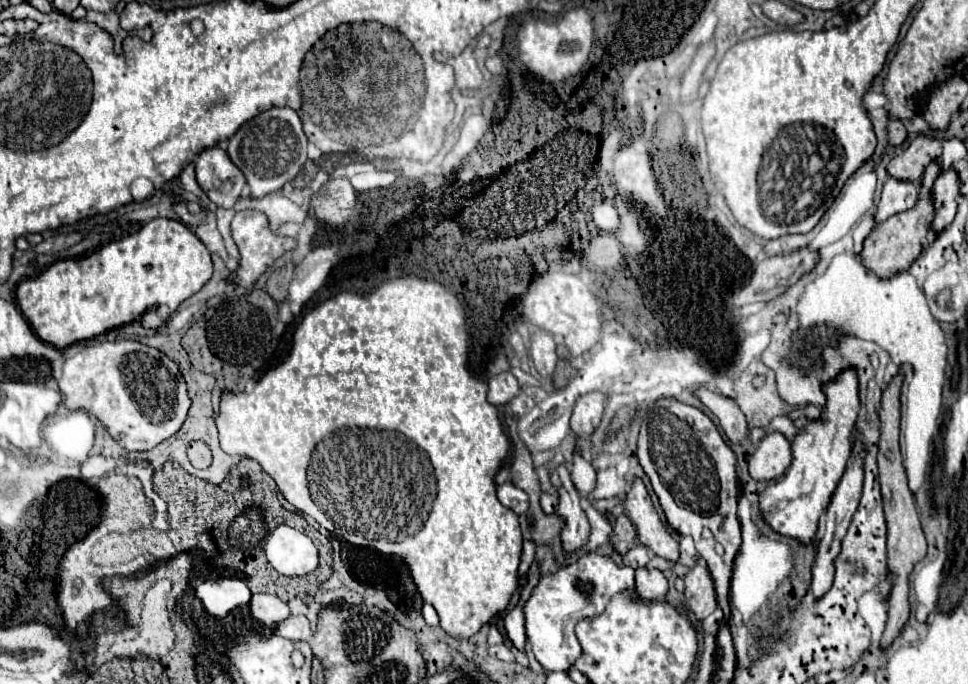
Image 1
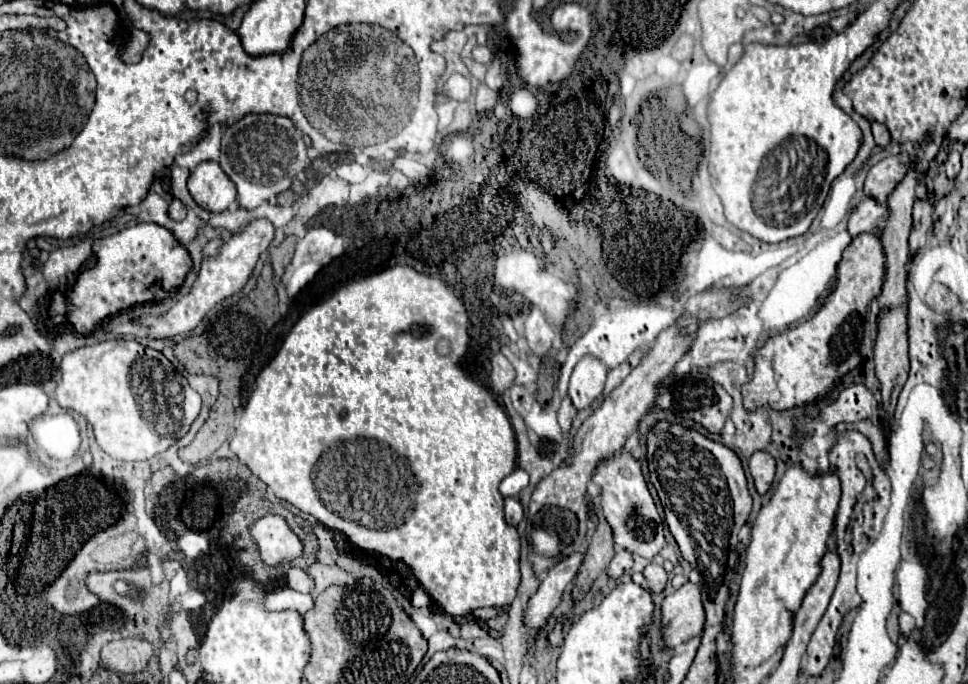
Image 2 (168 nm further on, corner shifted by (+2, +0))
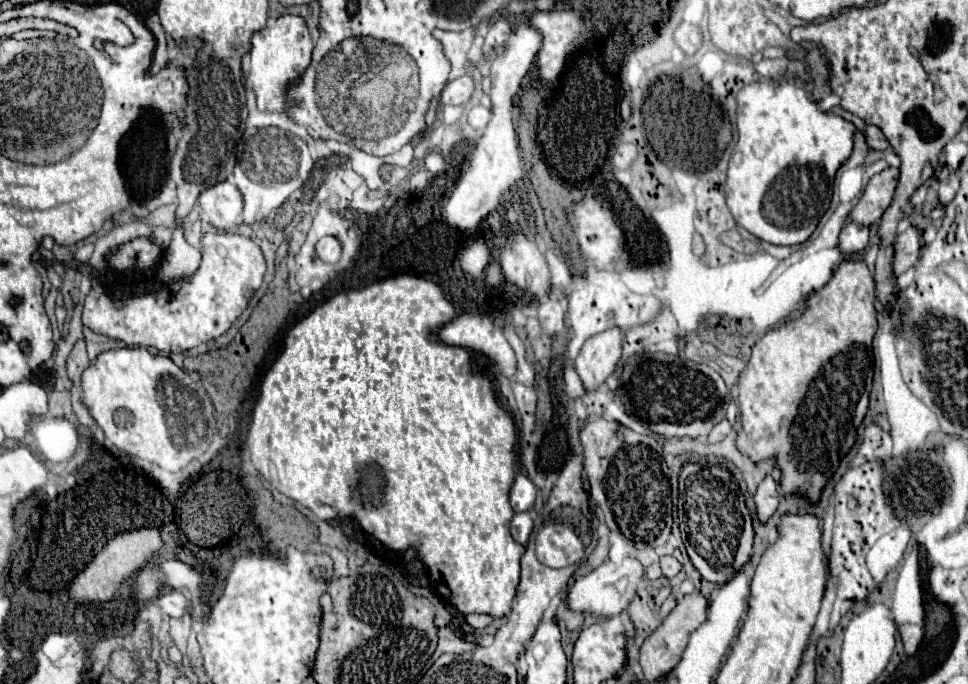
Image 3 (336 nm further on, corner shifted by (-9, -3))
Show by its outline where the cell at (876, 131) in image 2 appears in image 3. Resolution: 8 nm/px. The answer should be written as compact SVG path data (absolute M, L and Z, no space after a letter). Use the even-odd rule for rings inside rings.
M867 126L865 128L865 136L867 136L867 144L873 150L885 150L889 146L889 142L885 140L883 132L877 126Z

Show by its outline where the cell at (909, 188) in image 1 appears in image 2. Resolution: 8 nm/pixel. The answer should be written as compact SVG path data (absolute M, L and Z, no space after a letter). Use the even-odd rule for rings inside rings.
M864 199L848 215L848 233L856 237L860 233L876 231L884 225L886 219L888 219L886 205L880 205L874 199Z

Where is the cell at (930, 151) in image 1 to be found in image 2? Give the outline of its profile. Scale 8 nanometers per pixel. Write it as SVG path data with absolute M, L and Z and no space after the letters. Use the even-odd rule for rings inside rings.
M906 151L898 155L890 155L870 167L864 181L864 197L872 197L878 203L884 203L900 179L906 175L910 165L910 155Z

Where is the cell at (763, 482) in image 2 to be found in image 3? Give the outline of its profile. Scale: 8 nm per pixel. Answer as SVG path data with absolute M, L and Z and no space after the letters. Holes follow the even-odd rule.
M765 476L763 482L759 484L755 492L755 504L757 504L757 516L761 522L765 522L777 510L777 504L779 504L777 482L771 476Z

